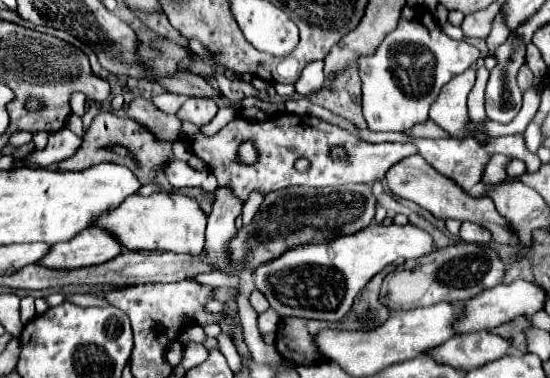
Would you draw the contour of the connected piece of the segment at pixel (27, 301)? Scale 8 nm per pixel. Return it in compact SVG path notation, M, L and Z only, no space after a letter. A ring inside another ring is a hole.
M32 296L21 298L20 315L23 325L26 325L33 317L35 317L35 298Z

